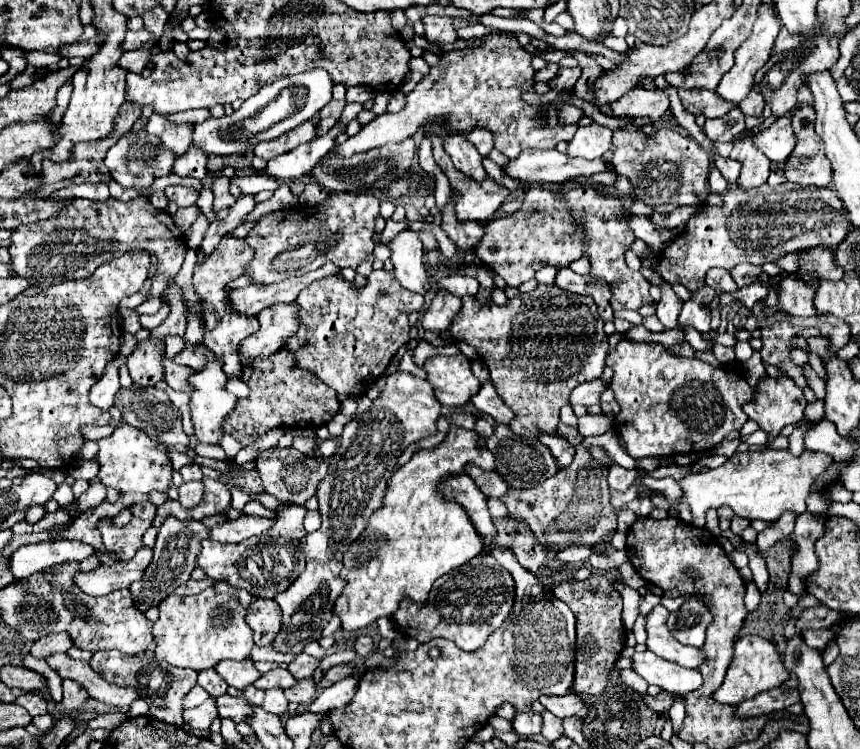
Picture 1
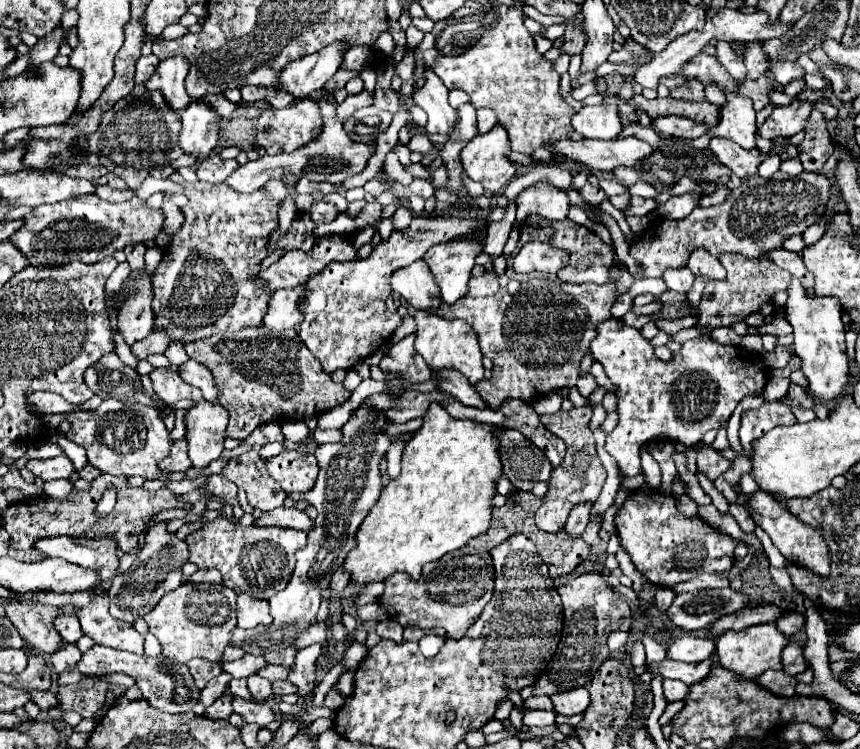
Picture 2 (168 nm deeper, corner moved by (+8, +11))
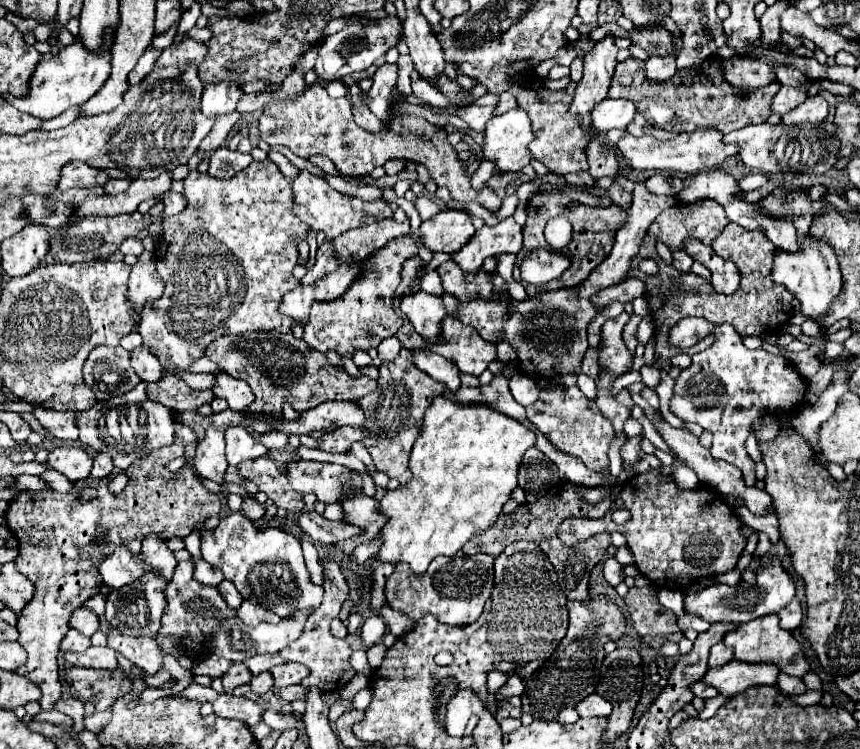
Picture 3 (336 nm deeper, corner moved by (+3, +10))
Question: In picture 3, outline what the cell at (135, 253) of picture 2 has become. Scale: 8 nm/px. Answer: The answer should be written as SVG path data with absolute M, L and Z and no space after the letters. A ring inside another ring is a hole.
M130 238L130 240L126 240L126 242L120 246L120 252L122 252L122 254L142 254L142 252L144 252L144 244L142 244L142 240L138 240L138 238Z

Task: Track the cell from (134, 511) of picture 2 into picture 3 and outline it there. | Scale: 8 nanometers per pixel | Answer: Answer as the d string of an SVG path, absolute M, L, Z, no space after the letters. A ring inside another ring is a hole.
M150 454L142 462L138 462L138 466L130 466L130 470L126 472L130 482L128 482L126 490L120 492L118 496L112 496L106 490L106 486L100 486L98 494L90 500L82 500L80 492L76 496L52 494L52 508L50 508L50 492L48 494L22 492L16 500L10 502L10 506L6 510L6 524L8 524L10 532L14 534L14 538L20 542L18 556L16 556L14 564L36 586L34 598L30 600L26 610L18 616L18 624L16 624L18 632L20 632L18 642L28 652L26 666L18 668L16 672L20 676L30 678L42 690L42 698L40 698L42 710L52 710L54 702L62 694L56 658L58 658L58 650L60 650L60 640L70 630L68 618L84 600L92 598L98 592L96 586L102 584L102 580L98 576L92 576L92 570L86 570L88 566L92 568L94 558L102 558L114 546L120 546L120 544L126 544L130 550L140 550L142 538L148 532L158 532L158 536L162 536L164 540L172 538L172 536L186 538L194 530L196 524L206 522L212 516L218 516L222 510L224 498L220 494L212 494L212 492L204 490L196 482L196 472L192 468L180 468L178 472L170 472L166 468L168 462L162 464L160 460L158 462L156 460L158 458L154 454Z

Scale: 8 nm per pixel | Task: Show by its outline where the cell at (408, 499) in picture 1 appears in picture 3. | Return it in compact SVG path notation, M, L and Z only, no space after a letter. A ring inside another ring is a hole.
M444 396L434 398L424 414L420 434L410 454L410 482L402 484L398 490L388 490L380 500L378 514L386 518L386 524L380 530L380 552L374 558L382 564L406 562L416 574L424 574L436 556L454 556L460 552L472 536L482 534L496 524L502 506L510 500L512 490L518 486L516 474L522 456L530 446L534 446L534 442L536 434L514 418L506 418L504 414L484 406L460 408Z

